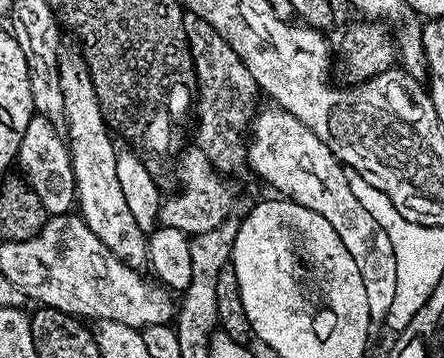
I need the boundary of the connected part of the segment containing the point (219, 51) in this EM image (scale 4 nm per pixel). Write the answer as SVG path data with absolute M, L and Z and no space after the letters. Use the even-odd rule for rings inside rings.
M203 21L193 24L187 28L187 33L188 47L192 50L194 87L200 90L196 99L195 142L209 157L217 157L226 154L235 145L240 130L251 124L258 110L258 88L250 69L210 24Z

